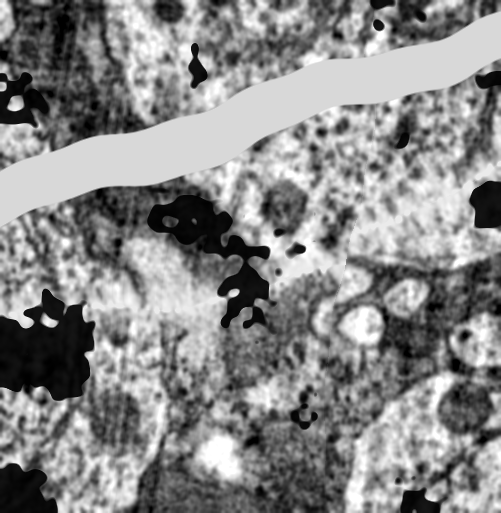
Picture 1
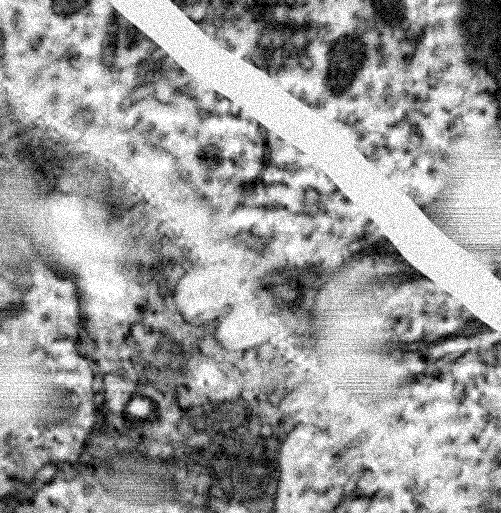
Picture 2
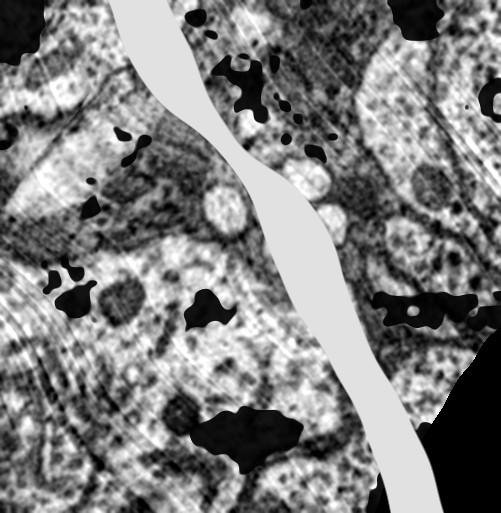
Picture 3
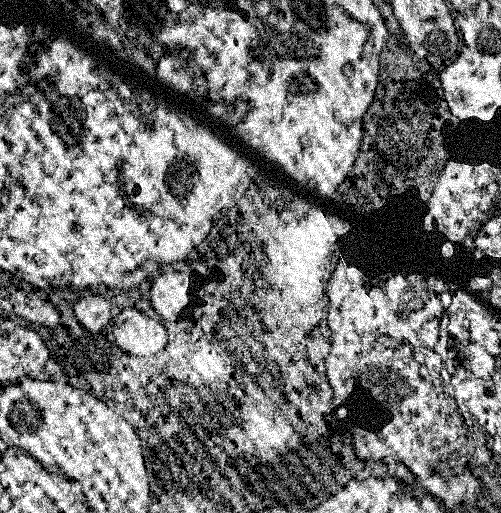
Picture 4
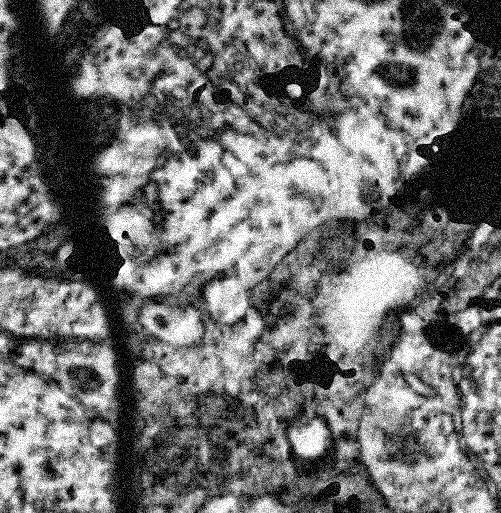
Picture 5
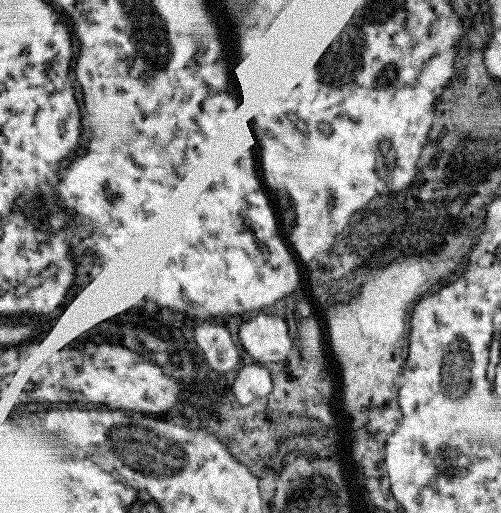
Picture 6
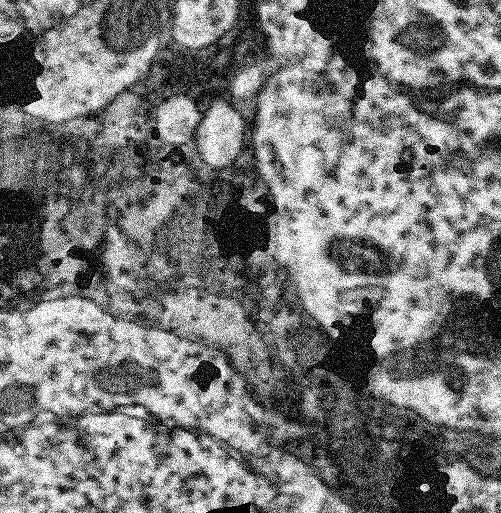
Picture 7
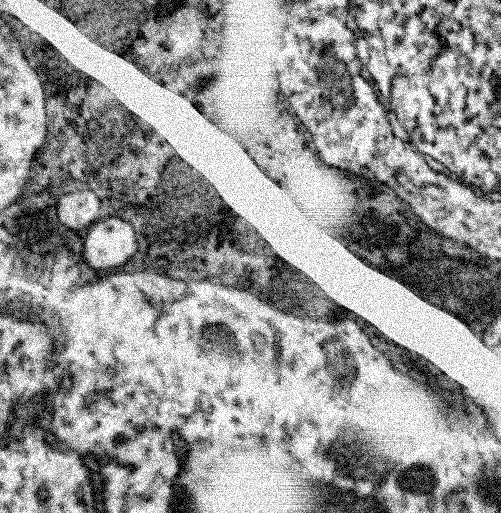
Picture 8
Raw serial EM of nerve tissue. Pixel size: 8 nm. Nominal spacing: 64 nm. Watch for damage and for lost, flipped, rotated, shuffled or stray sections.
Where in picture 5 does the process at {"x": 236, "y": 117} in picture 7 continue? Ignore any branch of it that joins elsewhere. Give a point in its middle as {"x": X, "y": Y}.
{"x": 228, "y": 299}

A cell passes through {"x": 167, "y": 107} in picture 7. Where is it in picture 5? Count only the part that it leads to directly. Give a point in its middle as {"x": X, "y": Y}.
{"x": 174, "y": 324}

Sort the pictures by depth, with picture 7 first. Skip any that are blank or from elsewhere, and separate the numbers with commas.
7, 8, 6, 1, 3, 4, 2, 5

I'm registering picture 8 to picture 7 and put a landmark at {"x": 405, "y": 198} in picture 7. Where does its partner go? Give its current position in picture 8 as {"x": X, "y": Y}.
{"x": 210, "y": 416}

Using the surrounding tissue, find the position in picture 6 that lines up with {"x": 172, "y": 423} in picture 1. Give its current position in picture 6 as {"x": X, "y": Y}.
{"x": 385, "y": 464}

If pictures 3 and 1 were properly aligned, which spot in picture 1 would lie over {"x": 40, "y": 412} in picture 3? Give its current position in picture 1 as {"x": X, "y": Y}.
{"x": 283, "y": 42}

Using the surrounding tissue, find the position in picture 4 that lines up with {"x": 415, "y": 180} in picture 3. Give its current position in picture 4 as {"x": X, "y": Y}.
{"x": 46, "y": 408}

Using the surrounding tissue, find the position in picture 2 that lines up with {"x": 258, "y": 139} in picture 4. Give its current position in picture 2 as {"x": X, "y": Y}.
{"x": 117, "y": 42}

